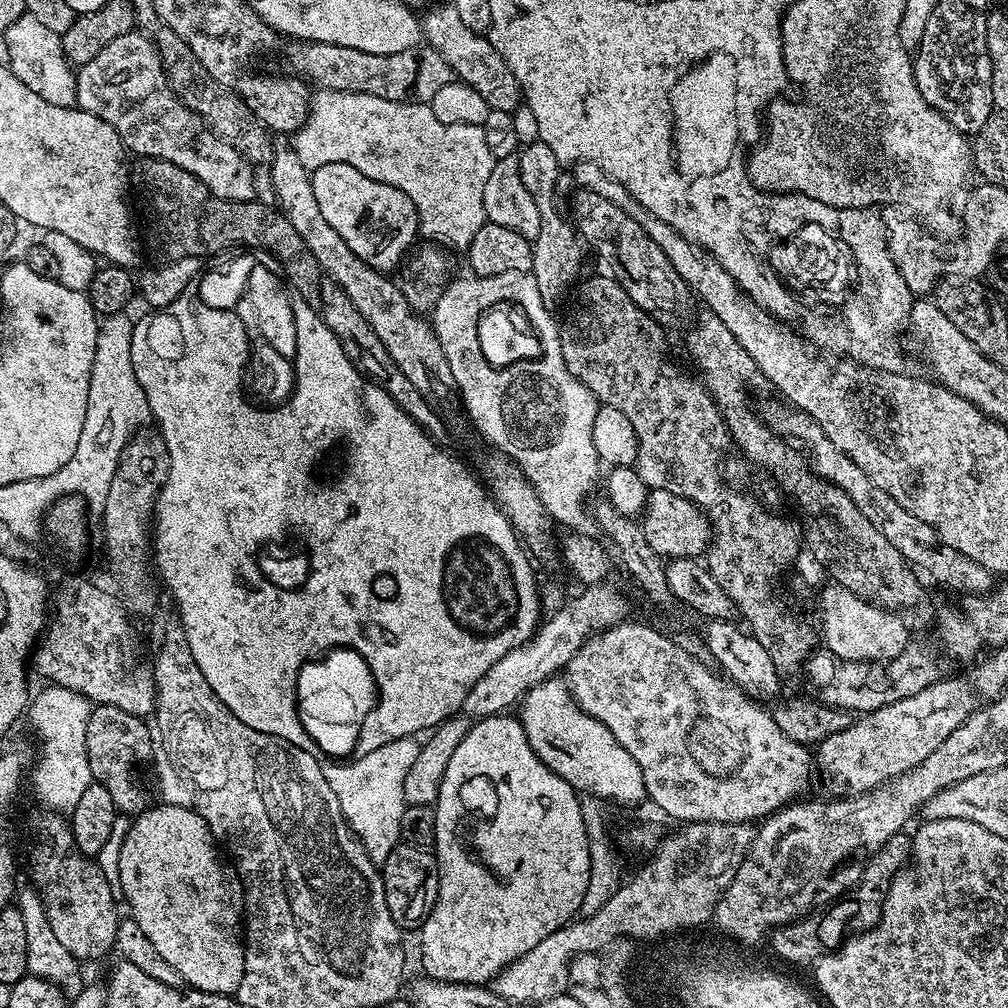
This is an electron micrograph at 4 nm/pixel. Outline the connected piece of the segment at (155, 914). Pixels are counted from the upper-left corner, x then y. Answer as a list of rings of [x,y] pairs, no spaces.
[[[163,802],[157,803],[148,809],[147,812],[140,813],[128,825],[128,833],[122,842],[122,854],[118,858],[118,874],[120,875],[120,892],[128,899],[128,908],[131,919],[142,926],[146,938],[158,949],[158,954],[182,974],[184,984],[189,989],[198,992],[213,992],[223,996],[235,996],[238,986],[242,986],[242,974],[244,973],[244,941],[242,939],[242,917],[244,914],[244,886],[240,882],[240,877],[236,875],[235,867],[222,855],[218,842],[213,838],[212,832],[206,826],[206,822],[198,815],[195,807],[183,808]]]

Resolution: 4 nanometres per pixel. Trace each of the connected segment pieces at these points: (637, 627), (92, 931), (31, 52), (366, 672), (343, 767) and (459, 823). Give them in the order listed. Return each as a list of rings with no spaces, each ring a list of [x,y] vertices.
[[[625,622],[623,624],[615,624],[613,628],[607,628],[604,632],[601,632],[600,635],[592,637],[591,640],[588,640],[584,643],[580,649],[574,654],[574,658],[570,658],[566,669],[566,679],[568,681],[568,687],[572,689],[572,698],[576,701],[576,705],[580,707],[582,711],[586,714],[590,714],[594,718],[598,718],[598,722],[602,722],[602,726],[606,726],[610,730],[610,734],[614,734],[614,738],[618,738],[618,742],[622,742],[622,746],[630,754],[630,758],[634,758],[634,762],[638,762],[640,769],[644,771],[644,785],[648,791],[648,800],[651,803],[656,803],[662,811],[665,812],[668,816],[673,816],[676,819],[676,822],[695,822],[697,820],[713,820],[714,822],[730,822],[731,824],[742,824],[745,822],[756,822],[761,818],[766,816],[771,816],[773,812],[778,811],[779,808],[785,807],[789,802],[795,801],[796,796],[804,788],[804,783],[812,776],[812,768],[814,772],[814,756],[811,751],[805,745],[794,742],[785,734],[780,727],[774,722],[772,715],[769,711],[763,712],[761,705],[756,703],[754,700],[745,696],[735,684],[729,682],[727,679],[721,678],[709,665],[698,662],[694,658],[690,658],[690,654],[686,654],[686,650],[682,650],[682,646],[678,646],[675,642],[675,639],[670,635],[663,636],[656,628],[647,628],[644,624],[632,624],[633,622]]]
[[[48,810],[41,811],[41,813],[41,816],[34,817],[28,824],[28,832],[32,835],[33,840],[33,844],[28,848],[28,872],[32,875],[32,880],[30,880],[31,887],[36,889],[36,893],[40,896],[40,901],[44,904],[46,918],[50,922],[50,930],[54,930],[54,935],[57,936],[58,942],[62,942],[62,946],[66,946],[66,950],[70,950],[70,954],[74,954],[74,958],[78,961],[87,962],[87,960],[96,960],[107,948],[111,949],[116,942],[116,926],[118,923],[118,915],[116,916],[117,893],[110,890],[110,882],[106,882],[106,874],[102,874],[102,870],[95,859],[83,856],[83,854],[80,853],[72,837],[72,829],[69,821],[65,819],[63,815],[53,814]]]
[[[25,14],[2,33],[4,48],[8,51],[6,63],[14,75],[22,81],[38,98],[46,98],[54,106],[71,108],[76,102],[76,72],[64,56],[64,42],[47,26],[42,26],[38,18]]]
[[[335,648],[319,660],[304,664],[296,683],[296,707],[300,721],[323,755],[346,758],[357,744],[362,722],[376,705],[376,680],[369,664],[349,648]]]
[[[403,736],[394,742],[386,742],[386,746],[378,746],[378,750],[370,750],[370,754],[357,760],[330,760],[322,766],[326,782],[330,782],[330,790],[334,790],[334,798],[338,798],[338,806],[342,806],[342,814],[350,830],[364,843],[366,854],[377,866],[383,866],[386,858],[390,858],[390,850],[396,848],[392,836],[400,836],[400,819],[406,807],[404,803],[406,774],[410,774],[410,766],[414,766],[414,758],[418,758],[420,745],[419,739]]]
[[[501,714],[477,719],[458,742],[446,774],[442,774],[434,807],[434,855],[440,867],[440,889],[434,910],[418,929],[423,975],[450,984],[484,986],[580,912],[590,882],[582,800],[575,788],[534,754],[519,719]]]

